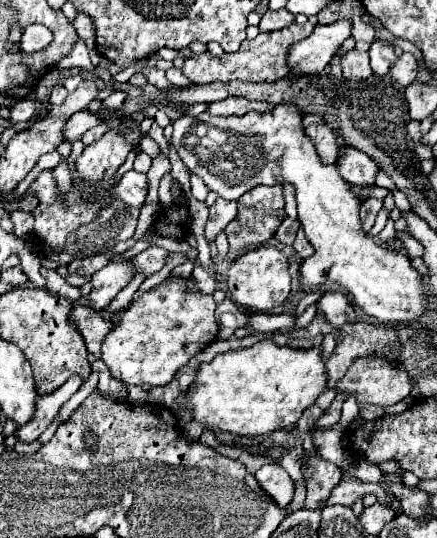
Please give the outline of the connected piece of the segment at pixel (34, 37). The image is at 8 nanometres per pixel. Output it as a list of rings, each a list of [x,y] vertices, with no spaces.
[[[29,24],[21,36],[21,50],[25,54],[41,52],[51,44],[51,40],[53,40],[53,34],[49,28],[45,28],[41,24]]]

